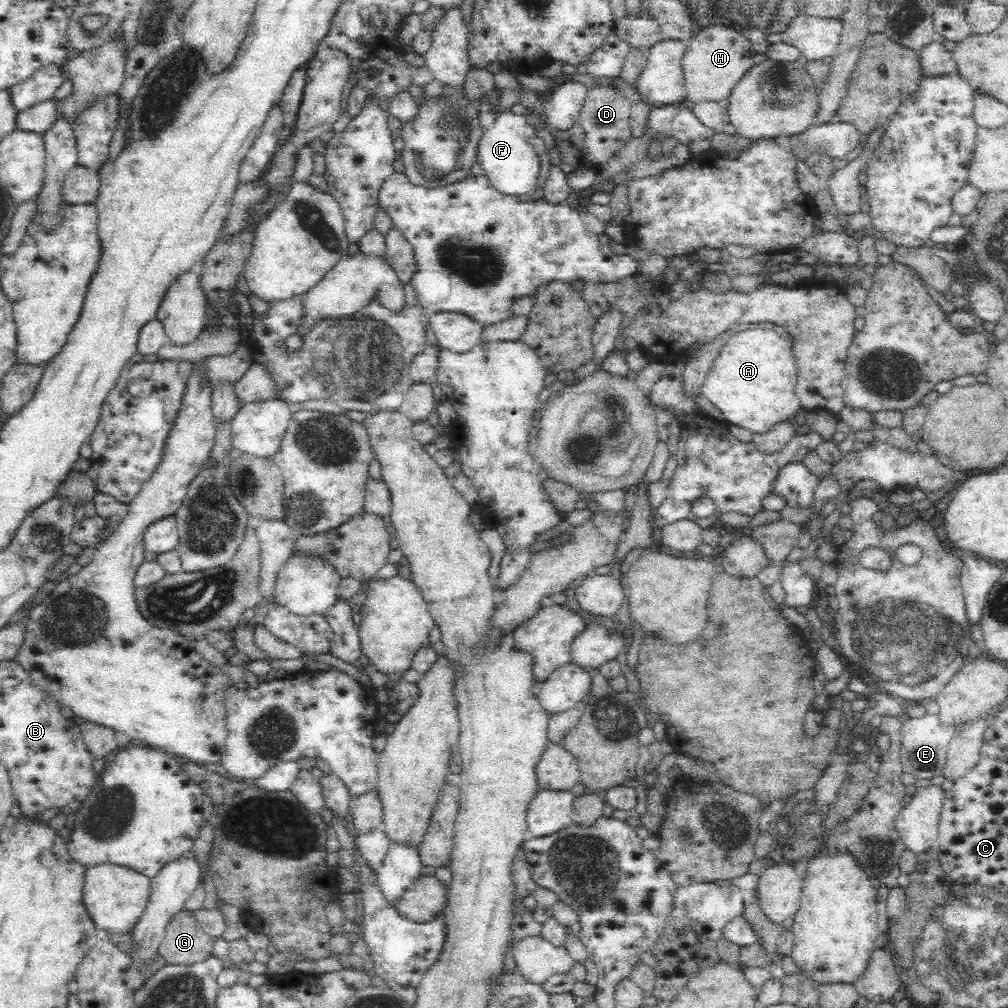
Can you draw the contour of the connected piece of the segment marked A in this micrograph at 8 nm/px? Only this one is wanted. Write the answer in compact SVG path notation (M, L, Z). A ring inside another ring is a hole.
M758 327L743 328L742 332L732 334L718 356L713 360L712 368L706 374L701 388L703 396L708 398L723 414L728 424L741 426L752 433L762 434L772 430L778 423L788 421L803 408L796 394L797 364L793 353L793 344L772 329Z

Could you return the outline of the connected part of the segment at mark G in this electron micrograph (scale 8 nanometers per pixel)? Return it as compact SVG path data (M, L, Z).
M186 908L177 912L167 924L164 936L161 937L159 954L162 955L168 965L189 965L202 962L213 955L215 939L204 932L194 915Z

